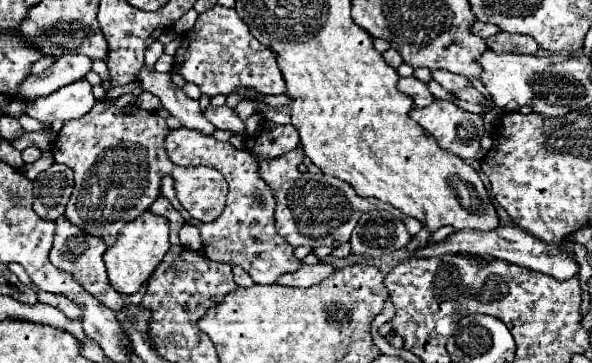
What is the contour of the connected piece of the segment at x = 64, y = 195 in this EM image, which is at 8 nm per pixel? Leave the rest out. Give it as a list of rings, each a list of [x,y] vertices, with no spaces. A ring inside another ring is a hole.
[[[53,163],[41,171],[33,187],[33,211],[43,219],[57,219],[63,215],[69,195],[73,191],[73,171],[67,165]]]

